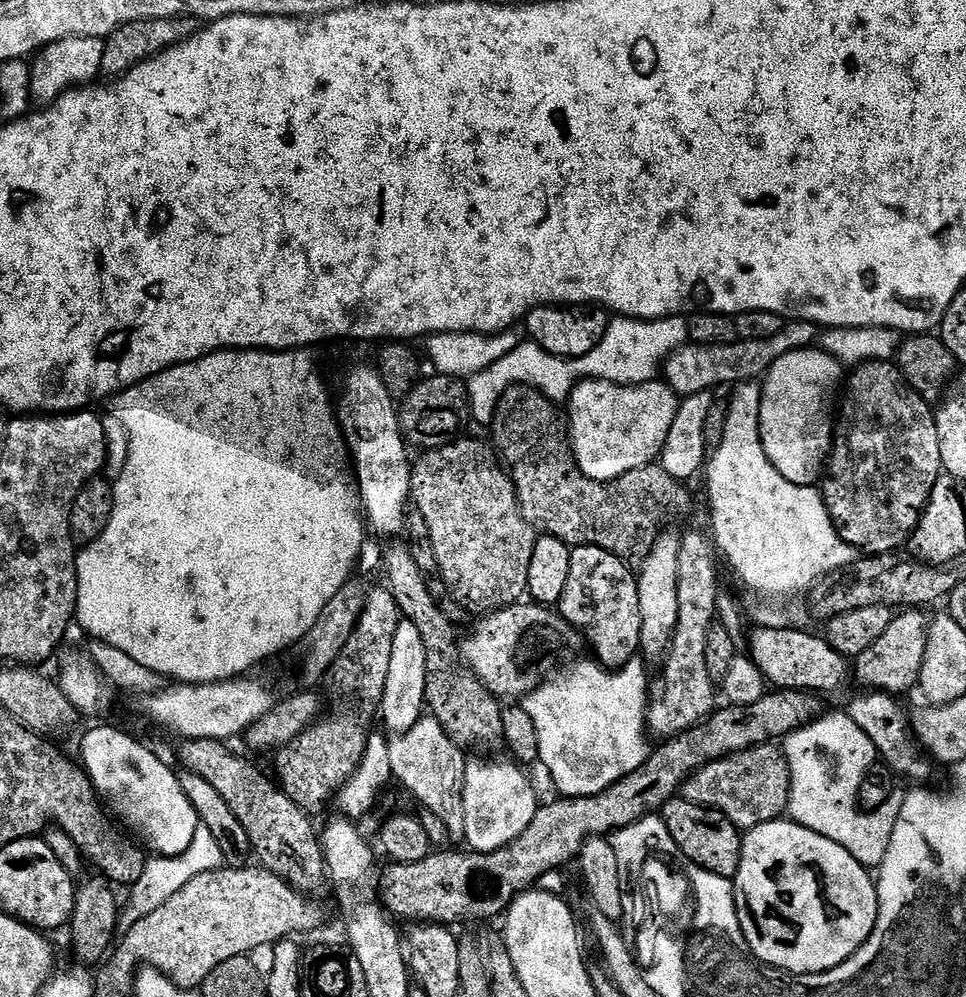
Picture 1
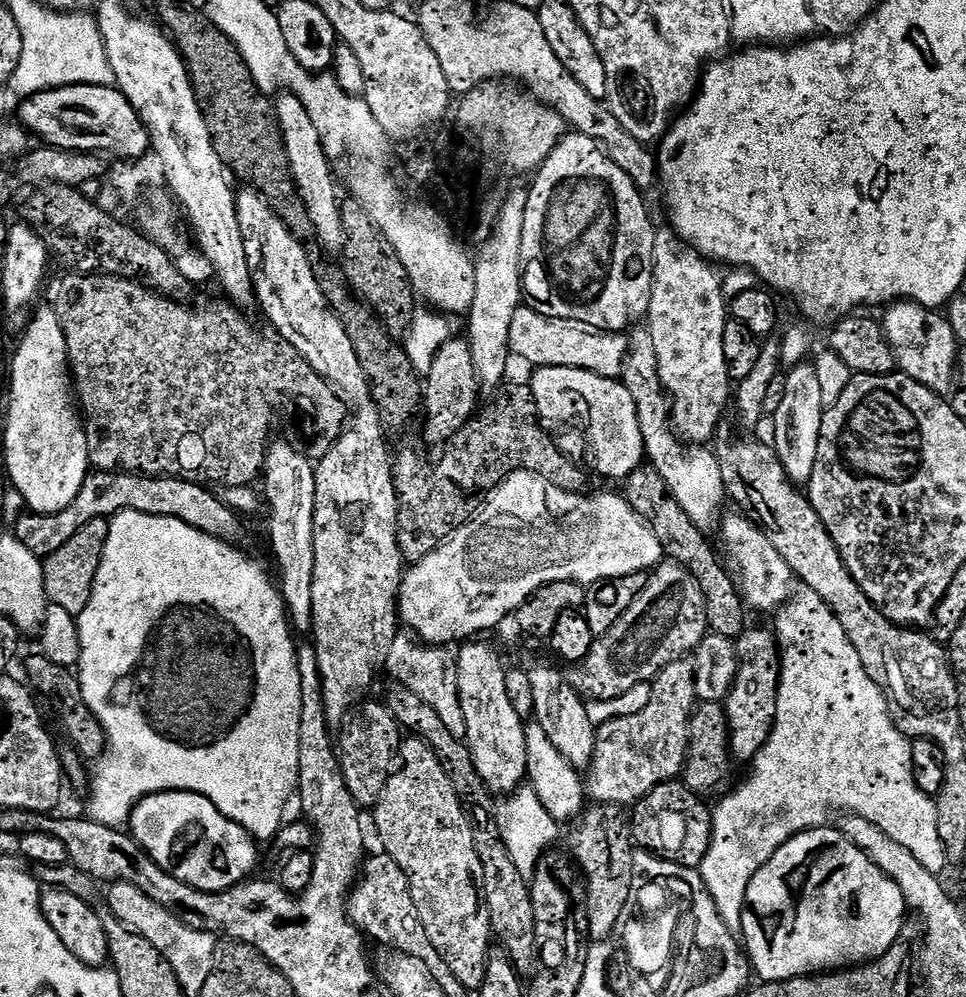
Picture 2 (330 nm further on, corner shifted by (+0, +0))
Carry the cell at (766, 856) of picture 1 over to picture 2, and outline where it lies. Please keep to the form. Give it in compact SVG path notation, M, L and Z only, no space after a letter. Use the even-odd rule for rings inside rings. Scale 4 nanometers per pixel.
M832 826L823 828L811 828L808 832L799 832L794 838L790 838L771 858L754 874L750 886L746 890L744 909L740 915L739 931L742 934L742 944L746 949L747 957L751 961L751 967L755 975L760 975L761 981L793 980L796 976L811 976L813 974L827 974L833 970L844 970L849 966L859 965L861 962L871 962L881 956L894 942L901 939L904 928L904 912L906 905L902 890L890 879L885 872L878 870L874 862L858 846L854 846L851 840L843 832Z

